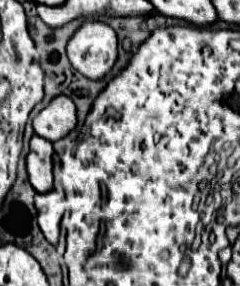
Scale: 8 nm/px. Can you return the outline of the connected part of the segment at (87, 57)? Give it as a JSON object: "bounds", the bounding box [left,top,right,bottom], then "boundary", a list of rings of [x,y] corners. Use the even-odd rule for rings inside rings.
{"bounds":[68,22,118,78],"boundary":[[[84,22],[68,42],[68,58],[86,78],[104,78],[118,58],[116,32],[104,22]]]}

